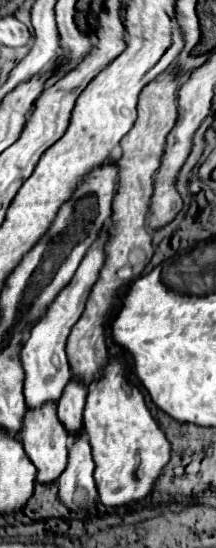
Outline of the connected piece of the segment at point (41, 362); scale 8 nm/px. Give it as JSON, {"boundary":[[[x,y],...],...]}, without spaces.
{"boundary":[[[106,226],[98,238],[98,250],[90,250],[84,256],[80,270],[76,272],[76,276],[72,278],[68,288],[64,288],[64,292],[60,292],[60,296],[56,296],[56,300],[48,306],[46,314],[30,330],[30,338],[26,340],[22,352],[20,352],[20,360],[22,360],[24,372],[26,372],[24,396],[26,396],[28,408],[38,408],[46,400],[58,400],[64,384],[68,384],[68,380],[70,380],[70,364],[68,364],[68,356],[64,354],[64,348],[66,348],[66,340],[72,332],[72,326],[84,312],[92,284],[98,280],[98,272],[104,264],[104,252],[102,252],[104,242],[106,242]]]}

